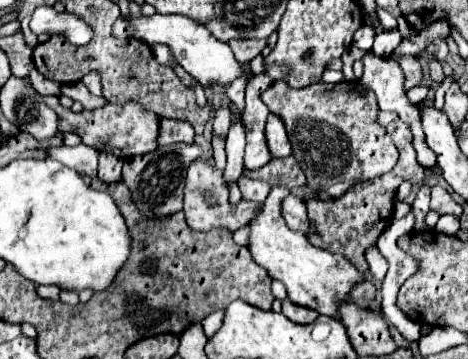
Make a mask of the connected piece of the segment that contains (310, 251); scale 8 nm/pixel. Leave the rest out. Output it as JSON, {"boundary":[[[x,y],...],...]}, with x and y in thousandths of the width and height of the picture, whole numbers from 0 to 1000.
{"boundary":[[[605,518],[579,524],[566,568],[549,585],[545,607],[528,624],[532,635],[532,702],[536,719],[571,752],[579,780],[596,780],[609,791],[618,836],[639,852],[656,852],[677,864],[682,875],[720,880],[720,841],[741,836],[754,791],[771,786],[780,763],[763,758],[763,747],[733,719],[729,708],[712,708],[703,696],[673,691],[643,646],[626,646],[613,635],[600,602],[600,557],[618,546],[618,529]]]}

